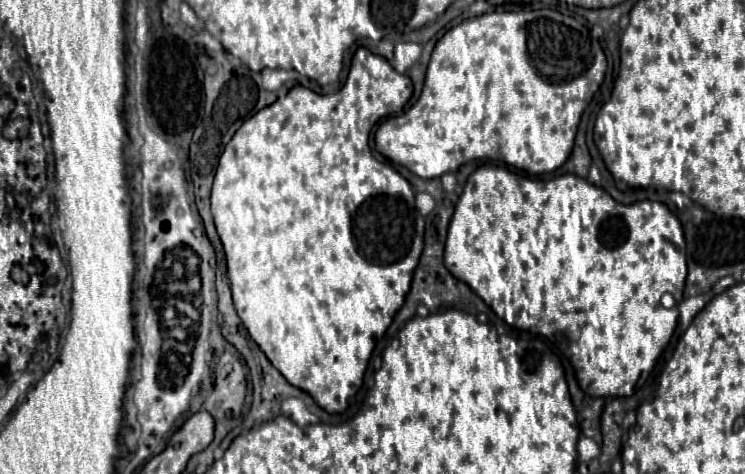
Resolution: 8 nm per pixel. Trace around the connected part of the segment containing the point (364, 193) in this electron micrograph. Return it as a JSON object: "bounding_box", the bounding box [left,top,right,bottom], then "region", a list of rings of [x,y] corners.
{"bounding_box":[211,48,423,412],"region":[[[357,48],[351,60],[349,76],[343,88],[335,94],[321,96],[309,88],[293,86],[285,96],[277,98],[265,110],[259,110],[255,116],[243,122],[243,126],[235,132],[231,142],[225,146],[219,166],[213,180],[211,190],[211,214],[217,226],[217,234],[223,242],[225,256],[227,256],[227,278],[231,282],[233,302],[239,318],[243,320],[249,336],[257,342],[257,346],[265,352],[269,362],[297,388],[309,392],[313,400],[325,408],[327,412],[345,412],[349,398],[363,386],[363,378],[369,356],[375,346],[375,338],[383,336],[387,326],[391,324],[393,316],[401,308],[405,294],[411,288],[413,270],[419,262],[423,250],[423,218],[419,216],[417,222],[417,208],[415,208],[415,194],[411,184],[395,172],[389,164],[381,164],[373,158],[369,148],[369,132],[381,118],[399,112],[413,94],[413,82],[409,76],[399,74],[383,56],[369,52],[367,48]]]}

